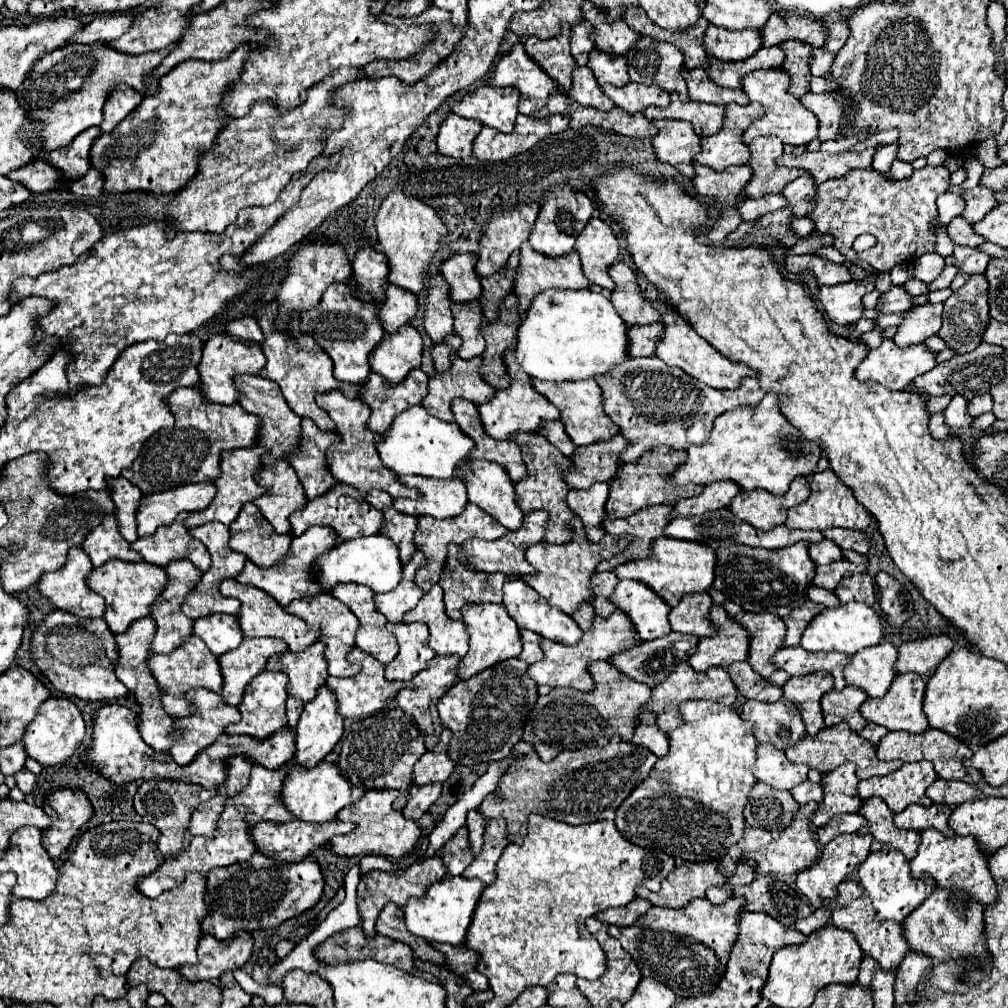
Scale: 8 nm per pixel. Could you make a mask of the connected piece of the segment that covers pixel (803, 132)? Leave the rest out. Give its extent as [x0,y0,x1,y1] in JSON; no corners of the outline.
[743,69,819,145]

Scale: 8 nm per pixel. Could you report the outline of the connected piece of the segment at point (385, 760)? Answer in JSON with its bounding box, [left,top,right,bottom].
[339,707,427,811]

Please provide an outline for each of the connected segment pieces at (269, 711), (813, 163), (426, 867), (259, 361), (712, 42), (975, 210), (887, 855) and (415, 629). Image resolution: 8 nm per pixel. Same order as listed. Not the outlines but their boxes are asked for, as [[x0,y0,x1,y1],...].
[[225,671,289,739],[777,145,883,183],[357,857,445,937],[199,333,265,405],[705,25,763,61],[961,185,997,223],[859,847,933,921],[385,623,435,681]]

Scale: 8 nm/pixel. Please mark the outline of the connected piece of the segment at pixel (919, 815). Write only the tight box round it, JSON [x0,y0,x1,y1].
[895,805,953,837]

